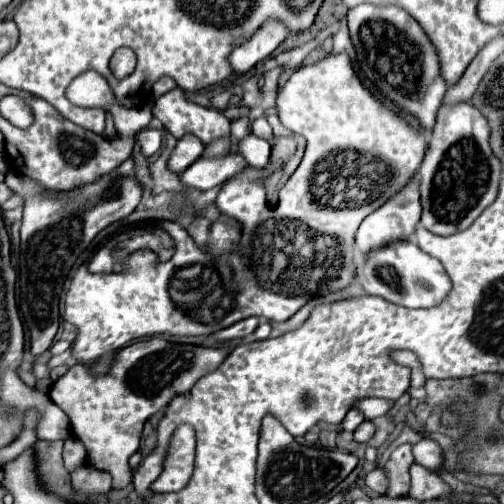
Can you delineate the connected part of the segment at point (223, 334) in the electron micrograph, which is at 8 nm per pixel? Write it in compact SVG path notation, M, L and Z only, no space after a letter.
M253 316L253 318L235 322L233 326L227 326L227 328L223 328L223 330L211 334L211 338L217 340L217 342L223 342L223 340L235 340L235 338L245 338L245 336L249 336L249 334L257 328L257 324L259 324L259 318Z

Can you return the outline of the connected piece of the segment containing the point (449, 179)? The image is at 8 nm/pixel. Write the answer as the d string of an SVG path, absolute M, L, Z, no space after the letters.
M443 104L421 168L421 224L437 234L451 236L467 230L495 200L501 180L501 162L489 148L489 124L471 104Z

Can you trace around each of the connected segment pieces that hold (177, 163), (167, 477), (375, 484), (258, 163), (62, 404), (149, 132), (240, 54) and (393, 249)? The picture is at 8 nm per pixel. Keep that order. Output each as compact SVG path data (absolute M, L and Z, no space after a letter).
M186 134L177 141L168 160L168 168L175 174L181 174L187 170L203 152L203 144L193 134Z
M181 424L169 446L163 460L163 472L153 482L155 492L177 492L181 490L193 472L195 462L195 430L189 424Z
M375 468L373 472L369 472L365 476L365 486L375 490L375 492L381 492L385 494L385 488L387 488L387 478L385 478L385 472L381 468Z
M249 134L247 138L241 140L239 144L241 156L253 166L253 168L265 168L271 160L271 142L257 138L255 134Z
M163 338L141 340L141 342L121 348L115 354L105 374L93 374L93 368L87 364L71 366L65 376L53 382L53 386L49 388L49 398L69 416L73 434L87 448L87 466L101 470L101 472L109 472L113 478L113 488L125 488L131 484L131 476L133 476L133 470L129 468L127 460L131 454L137 452L145 420L151 418L155 412L163 410L175 394L189 392L191 386L203 374L209 374L211 370L215 370L225 360L227 354L229 354L227 348L215 350L215 348L199 348L199 346L189 346L189 344L173 344Z
M145 128L135 136L137 144L141 146L143 156L153 156L161 148L161 132L153 128Z
M269 20L263 30L255 32L253 38L249 38L245 44L235 48L229 56L229 64L235 74L249 72L257 62L265 60L285 38L289 36L289 30L275 20Z
M413 240L389 242L387 246L379 246L379 250L371 250L371 254L363 258L357 278L367 294L381 296L407 308L431 308L439 304L451 290L451 282L443 264L437 258L423 254L423 250L419 250L417 242Z

